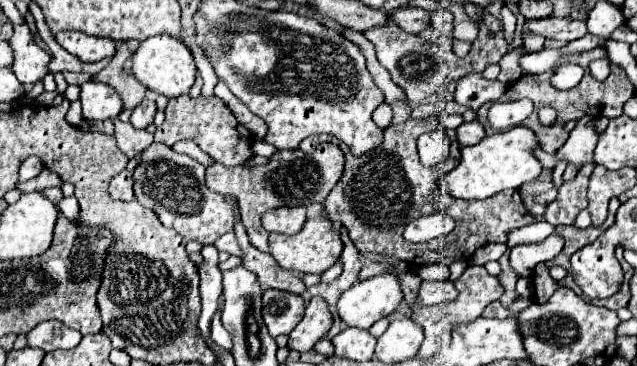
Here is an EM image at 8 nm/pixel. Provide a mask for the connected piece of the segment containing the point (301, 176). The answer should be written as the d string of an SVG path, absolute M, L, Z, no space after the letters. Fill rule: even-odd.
M320 143L314 153L306 155L300 149L288 149L288 151L276 151L266 165L256 167L224 167L220 163L214 163L206 169L206 185L212 191L218 193L230 193L236 195L240 207L242 207L242 223L248 231L250 243L262 251L268 253L268 231L264 231L260 217L264 211L274 207L292 207L292 205L310 205L310 203L322 203L330 189L336 185L336 181L344 173L344 153L334 143Z

